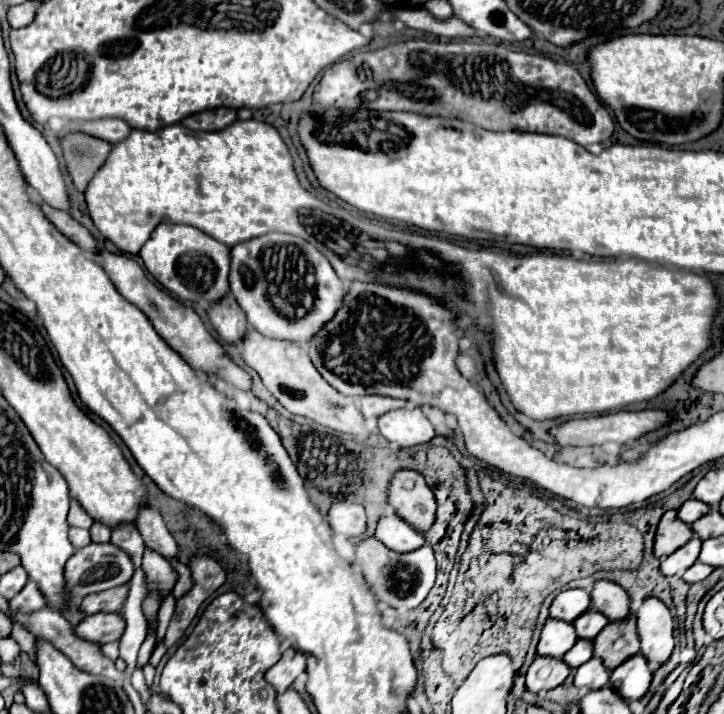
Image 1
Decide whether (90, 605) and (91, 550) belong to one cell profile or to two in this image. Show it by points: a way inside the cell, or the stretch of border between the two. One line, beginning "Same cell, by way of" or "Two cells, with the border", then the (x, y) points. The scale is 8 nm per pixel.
Two cells, with the border (82, 600), (86, 596), (89, 596), (90, 594), (97, 594), (100, 592), (110, 591), (112, 588), (128, 584)

